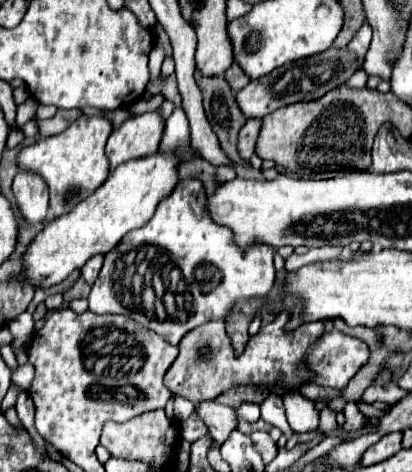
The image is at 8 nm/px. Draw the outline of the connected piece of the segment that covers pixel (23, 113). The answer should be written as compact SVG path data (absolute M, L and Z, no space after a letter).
M28 98L22 104L18 104L18 112L16 112L16 124L24 126L30 118L36 116L36 108L38 108L38 100L36 98Z

